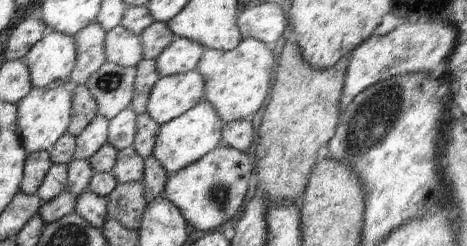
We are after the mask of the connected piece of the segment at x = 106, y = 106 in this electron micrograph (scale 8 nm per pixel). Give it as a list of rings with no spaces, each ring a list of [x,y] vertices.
[[[106,62],[88,79],[86,86],[98,105],[98,115],[102,115],[104,118],[110,120],[119,112],[130,108],[136,73],[136,67],[124,68],[120,65]]]

